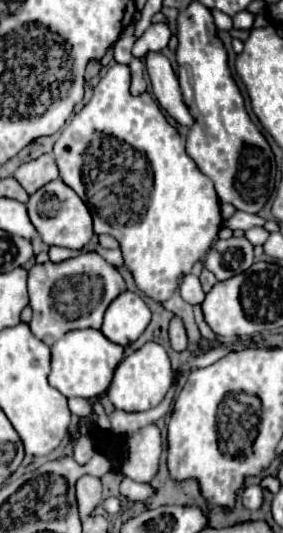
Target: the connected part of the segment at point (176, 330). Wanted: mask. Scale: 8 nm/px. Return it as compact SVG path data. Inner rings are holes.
M173 317L171 319L171 325L169 325L169 343L175 351L183 351L187 347L187 331L185 331L185 325L179 317Z

